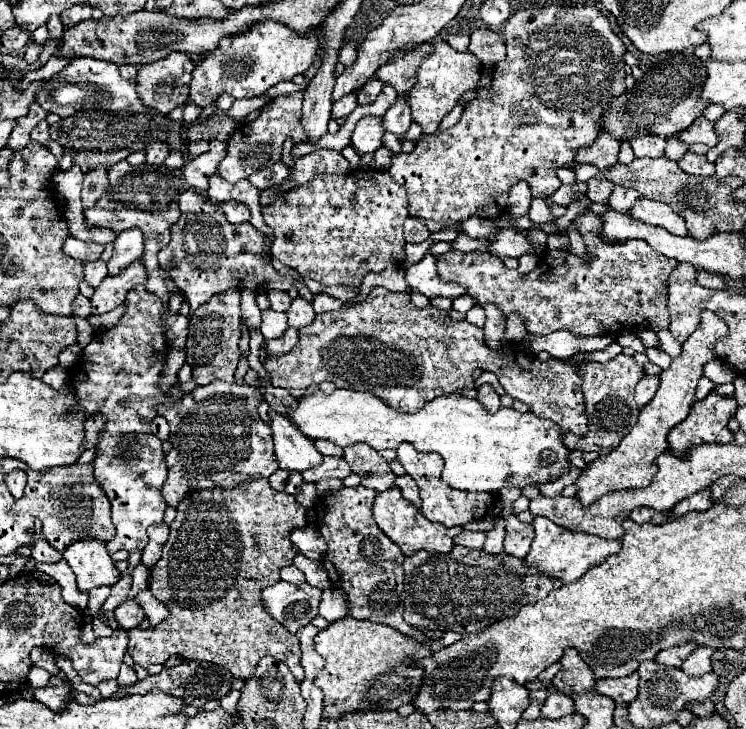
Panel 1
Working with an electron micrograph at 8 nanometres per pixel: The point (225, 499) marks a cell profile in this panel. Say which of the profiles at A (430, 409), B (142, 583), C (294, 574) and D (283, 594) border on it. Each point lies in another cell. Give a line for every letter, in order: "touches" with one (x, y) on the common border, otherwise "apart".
A: apart
B: touches (149, 579)
C: touches (281, 570)
D: touches (270, 612)

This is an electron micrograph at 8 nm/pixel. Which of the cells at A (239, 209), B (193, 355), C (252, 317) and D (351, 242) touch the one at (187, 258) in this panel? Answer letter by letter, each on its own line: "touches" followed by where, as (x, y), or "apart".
A: touches (229, 219)
B: touches (212, 296)
C: touches (247, 289)
D: touches (271, 249)

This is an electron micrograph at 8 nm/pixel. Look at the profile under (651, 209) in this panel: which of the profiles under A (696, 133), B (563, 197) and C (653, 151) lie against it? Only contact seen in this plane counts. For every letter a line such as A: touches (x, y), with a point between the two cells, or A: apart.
A: apart
B: apart
C: apart

